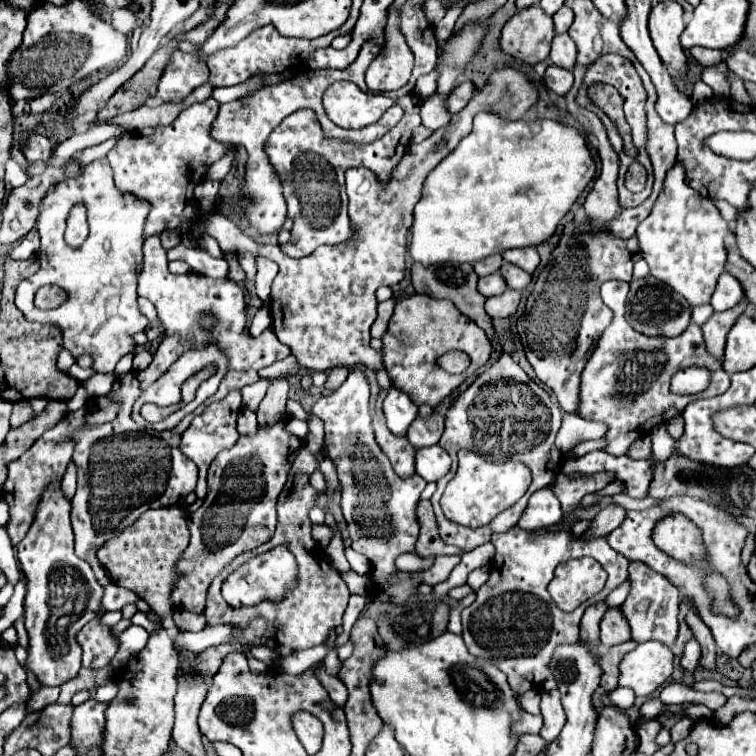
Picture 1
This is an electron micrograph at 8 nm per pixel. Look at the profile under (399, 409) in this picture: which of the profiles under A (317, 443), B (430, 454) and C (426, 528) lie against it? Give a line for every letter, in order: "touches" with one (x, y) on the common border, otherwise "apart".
A: apart
B: apart
C: apart

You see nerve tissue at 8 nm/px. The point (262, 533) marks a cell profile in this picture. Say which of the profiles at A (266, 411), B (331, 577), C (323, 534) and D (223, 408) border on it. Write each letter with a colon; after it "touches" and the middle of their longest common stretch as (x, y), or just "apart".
A: touches (274, 422)
B: touches (262, 543)
C: apart
D: touches (213, 460)

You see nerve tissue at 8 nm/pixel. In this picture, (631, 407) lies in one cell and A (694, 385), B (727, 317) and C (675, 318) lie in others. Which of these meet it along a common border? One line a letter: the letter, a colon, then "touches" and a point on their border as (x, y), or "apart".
A: touches (693, 393)
B: touches (705, 346)
C: touches (641, 332)

